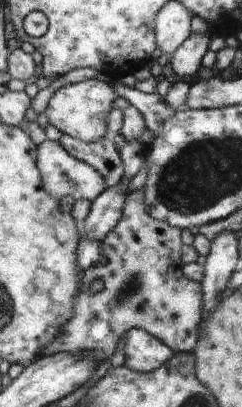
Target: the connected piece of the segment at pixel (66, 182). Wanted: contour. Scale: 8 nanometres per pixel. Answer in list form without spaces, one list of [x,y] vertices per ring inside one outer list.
[[[46,139],[37,145],[37,166],[44,179],[45,189],[60,200],[62,197],[88,199],[92,202],[105,192],[107,184],[105,178],[94,168],[81,159],[74,158],[58,141]]]

